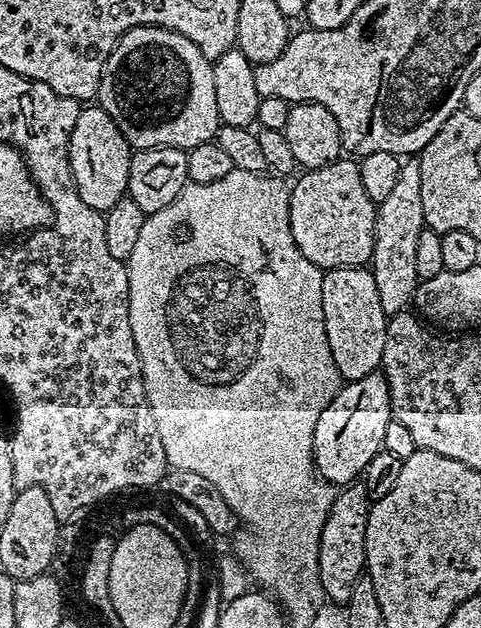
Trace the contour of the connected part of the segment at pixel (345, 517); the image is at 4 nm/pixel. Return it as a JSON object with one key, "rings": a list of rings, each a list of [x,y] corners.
{"rings":[[[356,481],[339,492],[322,527],[318,549],[318,577],[329,600],[347,604],[358,581],[366,575],[366,521],[370,500],[363,482]]]}

